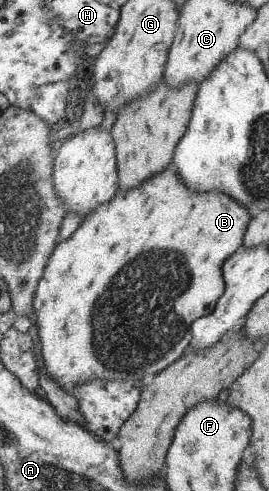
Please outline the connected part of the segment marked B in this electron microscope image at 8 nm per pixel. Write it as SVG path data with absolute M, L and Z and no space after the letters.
M172 166L165 167L157 175L145 179L141 185L127 189L126 192L117 189L113 199L109 199L103 205L97 205L89 215L85 215L67 239L56 242L45 263L41 279L38 279L34 289L32 307L35 313L35 327L33 329L37 331L37 352L43 359L47 377L55 381L61 389L71 393L72 388L81 385L85 379L99 377L105 381L117 381L117 379L142 378L144 375L155 375L174 362L191 343L192 337L189 331L191 323L205 315L221 295L223 291L221 266L225 259L243 245L243 234L249 220L249 213L237 201L229 199L221 191L207 191L201 194L189 191L179 181Z

